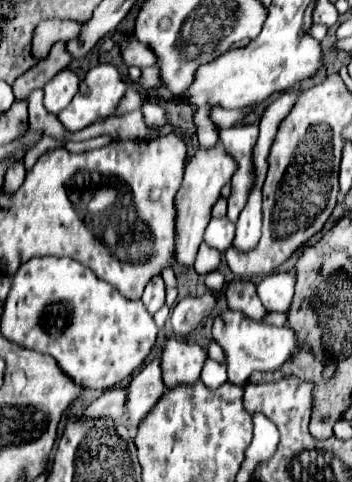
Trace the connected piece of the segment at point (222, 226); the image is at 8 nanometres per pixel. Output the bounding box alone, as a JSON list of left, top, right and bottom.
[205,216,235,254]

